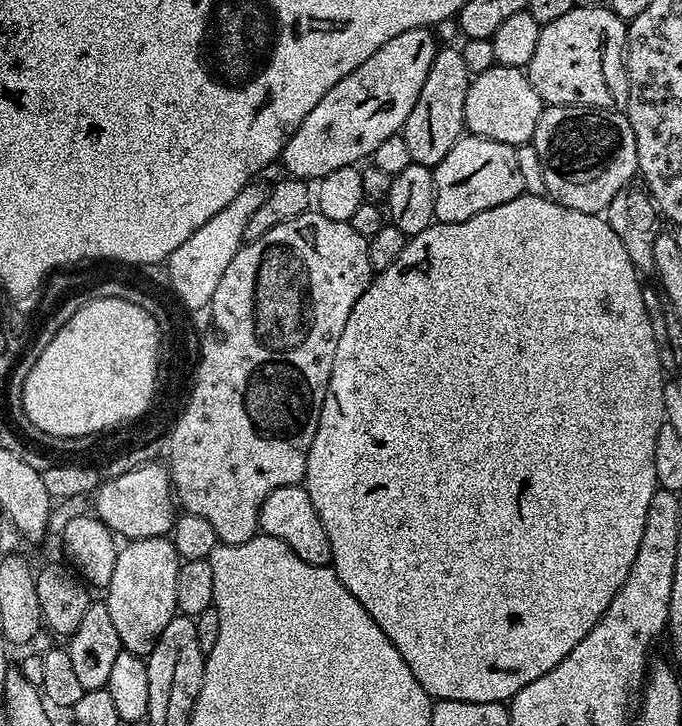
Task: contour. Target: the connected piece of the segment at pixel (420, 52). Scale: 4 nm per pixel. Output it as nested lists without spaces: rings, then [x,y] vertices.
[[[415,28],[390,38],[386,46],[374,50],[358,70],[346,74],[338,86],[334,86],[302,118],[302,122],[288,139],[282,153],[282,165],[289,177],[305,182],[319,181],[321,176],[330,174],[342,166],[356,166],[363,158],[371,157],[374,150],[386,138],[397,135],[403,129],[414,102],[426,82],[426,74],[434,62],[438,41],[432,28]]]

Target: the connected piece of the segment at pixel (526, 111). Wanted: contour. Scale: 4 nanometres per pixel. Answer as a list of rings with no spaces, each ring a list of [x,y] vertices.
[[[501,64],[486,70],[482,74],[472,76],[468,82],[468,89],[464,95],[464,126],[471,135],[481,136],[494,142],[517,145],[529,143],[538,126],[538,118],[546,105],[528,81],[527,75],[519,68],[507,68]]]

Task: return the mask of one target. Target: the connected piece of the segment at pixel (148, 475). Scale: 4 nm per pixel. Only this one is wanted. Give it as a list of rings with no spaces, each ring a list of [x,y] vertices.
[[[160,462],[142,465],[141,468],[130,470],[129,473],[105,479],[96,488],[95,498],[94,515],[111,532],[125,541],[168,536],[172,531],[172,523],[176,521],[178,515],[174,507],[170,473]]]

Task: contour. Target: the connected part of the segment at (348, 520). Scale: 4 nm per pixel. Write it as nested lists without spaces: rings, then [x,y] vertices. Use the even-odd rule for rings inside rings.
[[[527,194],[514,198],[510,202],[502,202],[502,206],[494,206],[490,210],[482,210],[482,214],[474,214],[474,218],[466,218],[466,222],[442,224],[434,222],[422,234],[411,237],[408,245],[394,258],[386,270],[375,273],[372,283],[354,302],[354,310],[350,310],[350,318],[346,318],[346,330],[342,330],[342,338],[338,338],[338,350],[334,350],[334,370],[330,374],[330,382],[326,390],[324,405],[320,411],[318,430],[314,434],[314,442],[310,446],[308,465],[304,471],[302,486],[310,494],[310,502],[314,502],[314,510],[318,510],[318,518],[322,518],[322,526],[326,526],[326,538],[330,538],[332,551],[331,567],[336,569],[336,577],[362,602],[366,614],[382,626],[386,638],[402,654],[406,666],[410,666],[410,674],[418,678],[418,686],[426,690],[433,701],[461,700],[462,702],[501,702],[511,701],[513,696],[522,690],[522,686],[530,686],[534,678],[542,678],[602,618],[606,606],[618,594],[622,582],[626,582],[626,574],[630,574],[630,566],[634,566],[634,554],[638,554],[638,542],[642,542],[642,530],[646,530],[646,509],[650,506],[650,498],[654,498],[657,490],[656,471],[654,470],[654,442],[658,442],[658,430],[665,423],[664,386],[666,370],[660,365],[660,345],[654,342],[654,333],[650,330],[650,318],[646,318],[646,306],[642,306],[644,288],[640,284],[641,277],[632,265],[630,254],[626,254],[626,246],[622,246],[622,238],[614,234],[603,215],[591,212],[570,210],[544,196]]]

